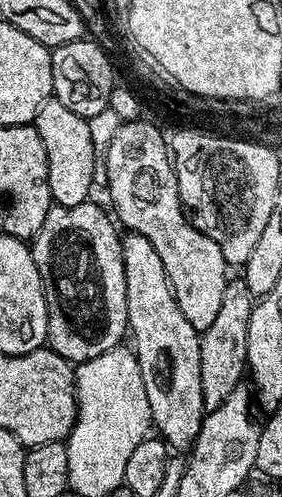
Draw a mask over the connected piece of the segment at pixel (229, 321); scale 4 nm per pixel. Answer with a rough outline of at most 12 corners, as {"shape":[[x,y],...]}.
{"shape":[[226,281],[201,334],[206,411],[242,385],[255,295]]}

